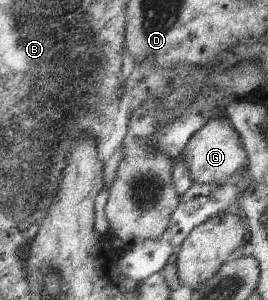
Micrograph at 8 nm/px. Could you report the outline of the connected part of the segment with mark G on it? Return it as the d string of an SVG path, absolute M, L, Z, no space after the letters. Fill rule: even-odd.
M225 116L211 118L202 130L194 134L185 148L184 155L175 159L175 161L179 160L185 160L189 164L195 182L212 184L213 186L221 186L233 176L245 174L246 171L249 171L248 165L250 163L241 134L229 117Z

